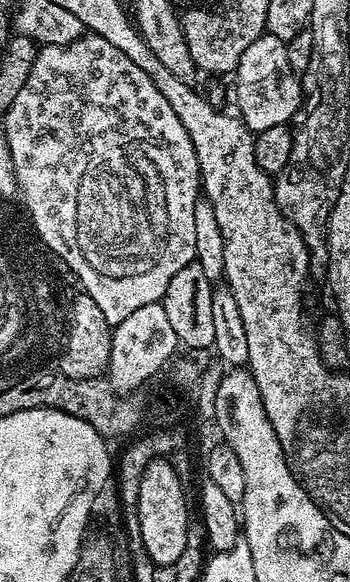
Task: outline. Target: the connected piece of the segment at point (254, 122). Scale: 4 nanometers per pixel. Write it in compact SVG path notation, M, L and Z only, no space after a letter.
M262 35L250 44L234 73L238 115L249 132L270 130L270 126L288 124L299 113L304 99L301 77L290 66L288 45L277 36Z

